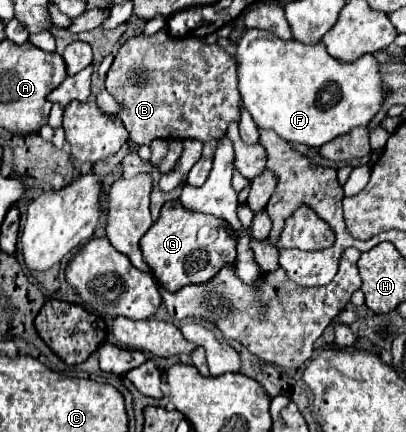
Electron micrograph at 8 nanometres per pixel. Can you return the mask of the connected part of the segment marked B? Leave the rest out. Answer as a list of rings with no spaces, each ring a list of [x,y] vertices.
[[[159,29],[155,35],[151,37],[145,37],[145,35],[137,35],[137,37],[131,37],[127,39],[119,53],[115,55],[115,61],[107,73],[107,79],[105,79],[105,87],[107,91],[123,103],[123,111],[117,115],[125,129],[129,131],[129,137],[137,143],[137,145],[149,145],[153,139],[197,139],[201,143],[209,143],[209,141],[219,141],[221,135],[227,133],[227,127],[229,123],[239,123],[241,121],[241,97],[239,97],[239,91],[237,91],[237,73],[235,73],[235,59],[231,53],[227,53],[223,47],[219,45],[205,45],[199,37],[185,37],[185,39],[173,39],[167,35],[167,29]]]

